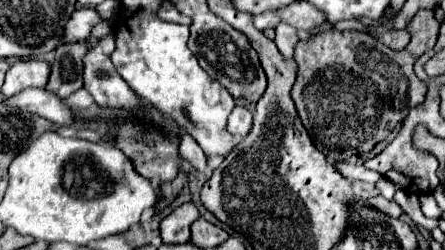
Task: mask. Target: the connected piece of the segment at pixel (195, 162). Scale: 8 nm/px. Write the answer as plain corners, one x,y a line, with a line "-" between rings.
184,133
180,139
182,139
182,141
180,141
180,155
182,155
184,159
188,159
196,171
204,173
208,165
206,165
206,155
204,155
204,151
200,149
200,145
198,145
188,133

